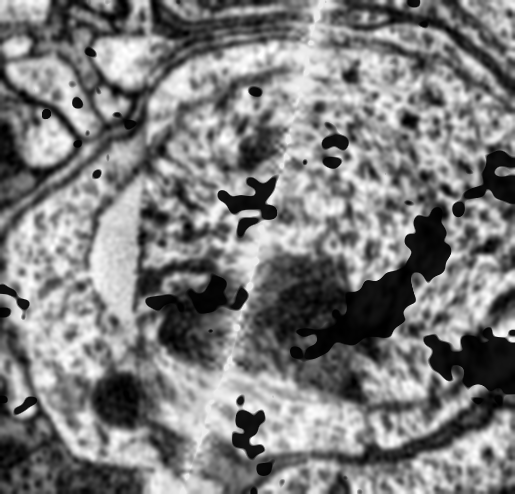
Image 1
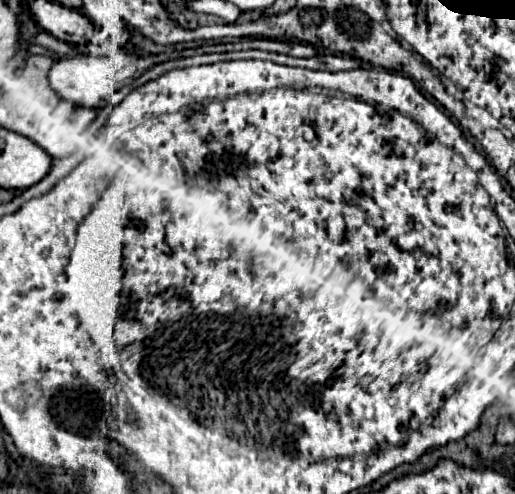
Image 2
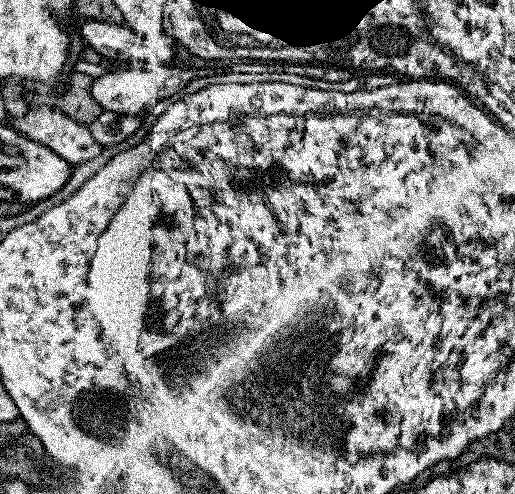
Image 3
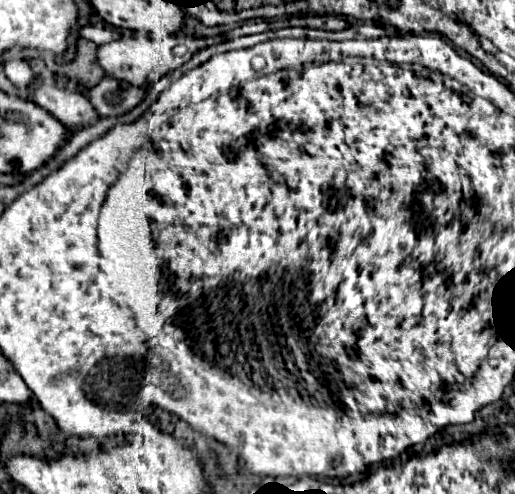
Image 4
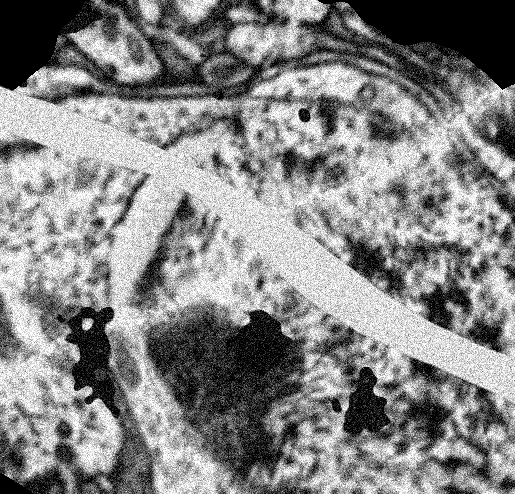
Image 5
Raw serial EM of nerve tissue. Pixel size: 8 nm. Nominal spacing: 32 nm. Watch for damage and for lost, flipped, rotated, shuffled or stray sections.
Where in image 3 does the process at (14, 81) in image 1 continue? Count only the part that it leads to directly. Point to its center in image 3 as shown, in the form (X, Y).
(53, 129)

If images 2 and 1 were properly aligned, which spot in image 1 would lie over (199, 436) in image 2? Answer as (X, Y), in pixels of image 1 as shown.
(249, 379)

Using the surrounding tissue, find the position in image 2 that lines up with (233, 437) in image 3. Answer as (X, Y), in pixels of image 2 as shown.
(195, 444)

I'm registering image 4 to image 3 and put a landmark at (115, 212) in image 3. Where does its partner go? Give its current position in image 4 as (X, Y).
(111, 187)

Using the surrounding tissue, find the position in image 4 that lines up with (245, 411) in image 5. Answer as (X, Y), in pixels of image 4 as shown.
(300, 351)

